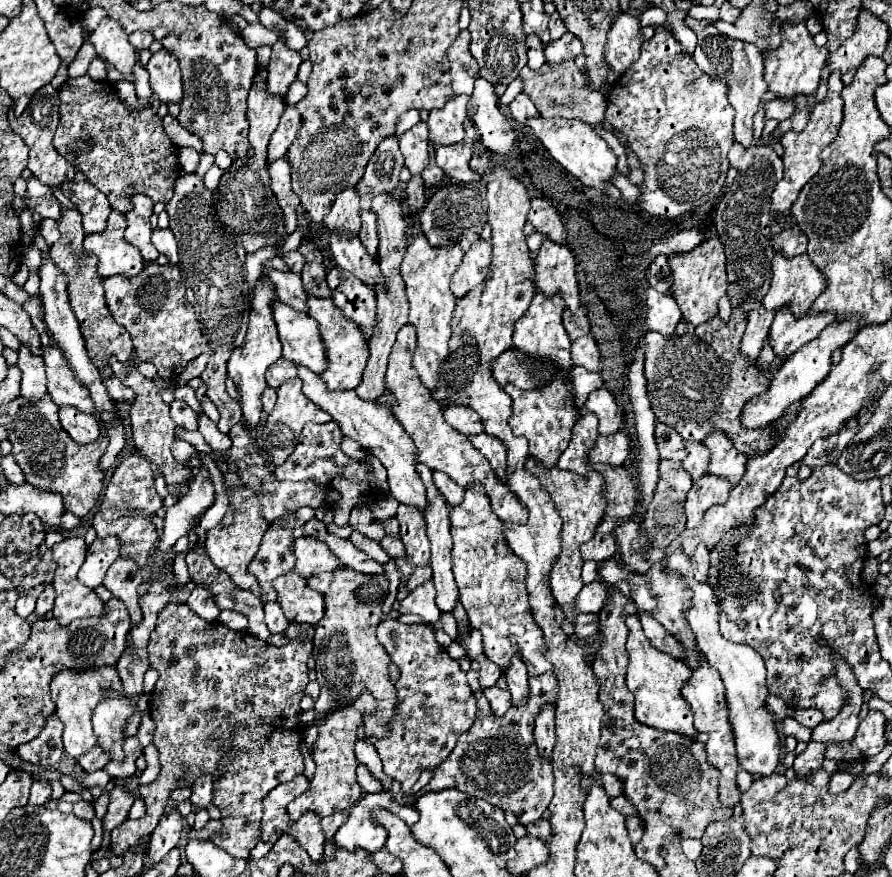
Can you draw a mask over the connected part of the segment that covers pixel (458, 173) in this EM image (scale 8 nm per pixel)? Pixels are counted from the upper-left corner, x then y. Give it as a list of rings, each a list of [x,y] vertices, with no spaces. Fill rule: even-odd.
[[[469,140],[449,144],[449,146],[435,144],[437,166],[455,180],[461,180],[461,182],[477,182],[479,180],[479,174],[471,172],[471,168],[469,168],[471,156],[473,156],[473,144]]]

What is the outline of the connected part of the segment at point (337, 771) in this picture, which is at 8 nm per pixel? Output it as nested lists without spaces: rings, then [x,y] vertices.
[[[365,690],[359,696],[361,698],[357,698],[353,704],[347,704],[347,706],[341,706],[341,708],[327,712],[325,718],[315,724],[319,730],[319,736],[313,744],[311,754],[317,764],[317,772],[311,780],[311,788],[307,792],[303,792],[299,798],[291,800],[287,806],[287,812],[293,820],[297,820],[297,816],[301,816],[307,810],[317,812],[319,816],[329,816],[329,814],[341,812],[341,810],[353,806],[363,796],[363,790],[361,790],[357,776],[355,776],[357,758],[353,754],[353,744],[357,740],[357,726],[363,722],[365,712],[373,712],[375,700]]]

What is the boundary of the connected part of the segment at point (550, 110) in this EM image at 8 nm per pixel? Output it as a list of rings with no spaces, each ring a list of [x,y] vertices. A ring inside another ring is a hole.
[[[565,60],[559,64],[545,62],[539,70],[529,70],[525,66],[521,72],[521,82],[523,82],[523,92],[533,100],[539,114],[545,118],[561,114],[565,118],[577,118],[587,124],[601,124],[603,122],[605,96],[599,90],[593,90],[589,86],[587,74],[583,74],[575,66],[575,60]]]

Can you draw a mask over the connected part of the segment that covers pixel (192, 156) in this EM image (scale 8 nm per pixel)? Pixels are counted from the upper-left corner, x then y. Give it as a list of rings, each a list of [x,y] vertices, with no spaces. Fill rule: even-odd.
[[[181,148],[179,150],[179,164],[183,168],[183,172],[193,172],[195,166],[199,162],[199,152],[193,148]]]

